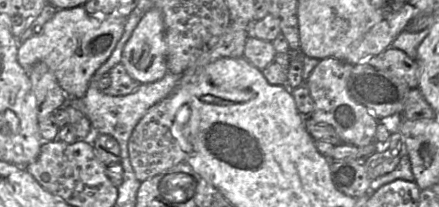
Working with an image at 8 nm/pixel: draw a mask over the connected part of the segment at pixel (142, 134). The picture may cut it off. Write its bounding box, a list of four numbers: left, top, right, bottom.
[128,97,192,183]

